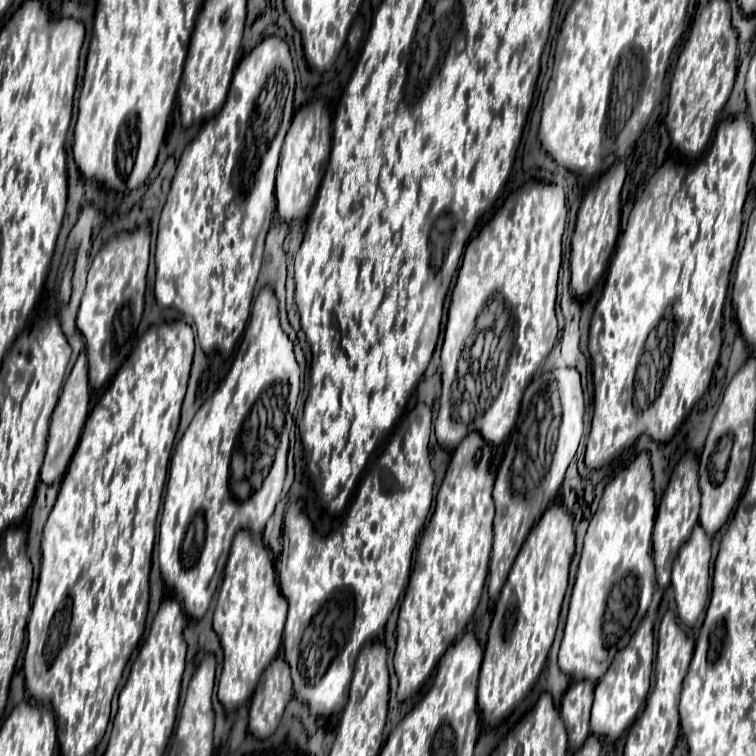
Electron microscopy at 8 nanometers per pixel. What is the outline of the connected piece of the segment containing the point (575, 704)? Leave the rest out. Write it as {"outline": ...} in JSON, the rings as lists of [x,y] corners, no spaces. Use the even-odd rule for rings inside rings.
{"outline":[[[581,680],[581,682],[573,682],[563,696],[561,718],[567,728],[571,752],[579,750],[579,746],[591,734],[589,712],[591,712],[591,702],[593,702],[593,690],[595,690],[595,682]]]}

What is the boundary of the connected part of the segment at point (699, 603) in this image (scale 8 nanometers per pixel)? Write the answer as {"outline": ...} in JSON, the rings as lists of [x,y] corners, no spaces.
{"outline":[[[697,524],[693,528],[689,540],[679,548],[679,554],[673,560],[673,570],[671,570],[671,586],[675,590],[677,612],[679,612],[679,620],[685,626],[693,626],[707,604],[707,598],[709,598],[709,560],[711,560],[711,536],[707,536],[705,530]]]}

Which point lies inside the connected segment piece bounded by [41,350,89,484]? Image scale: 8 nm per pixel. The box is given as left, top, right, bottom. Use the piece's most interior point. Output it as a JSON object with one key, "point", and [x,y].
{"point":[67,421]}

